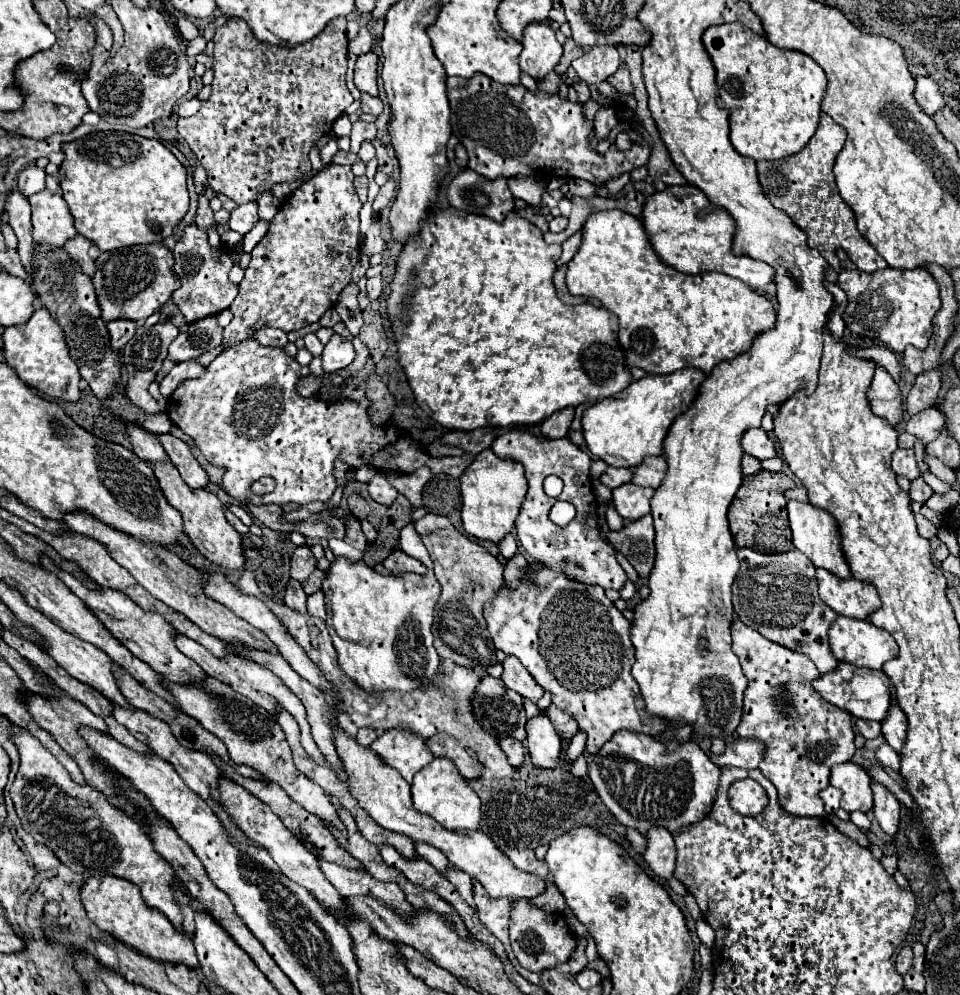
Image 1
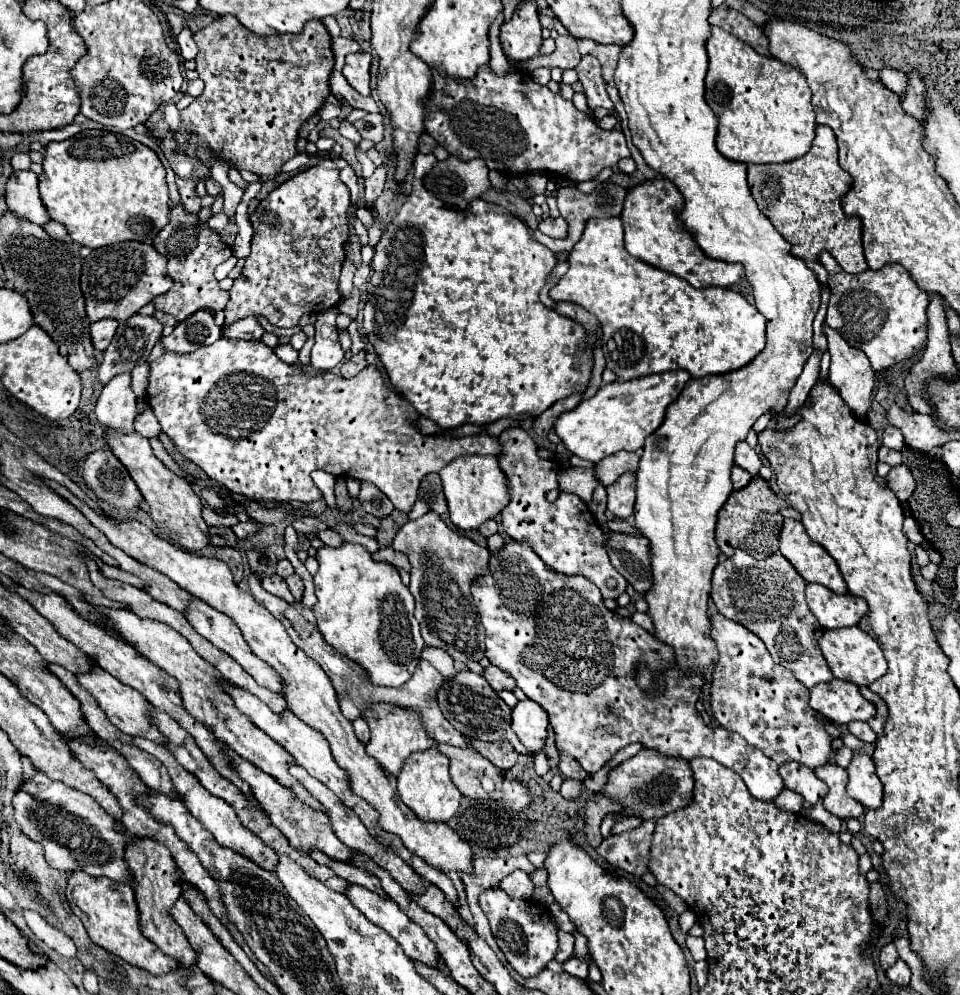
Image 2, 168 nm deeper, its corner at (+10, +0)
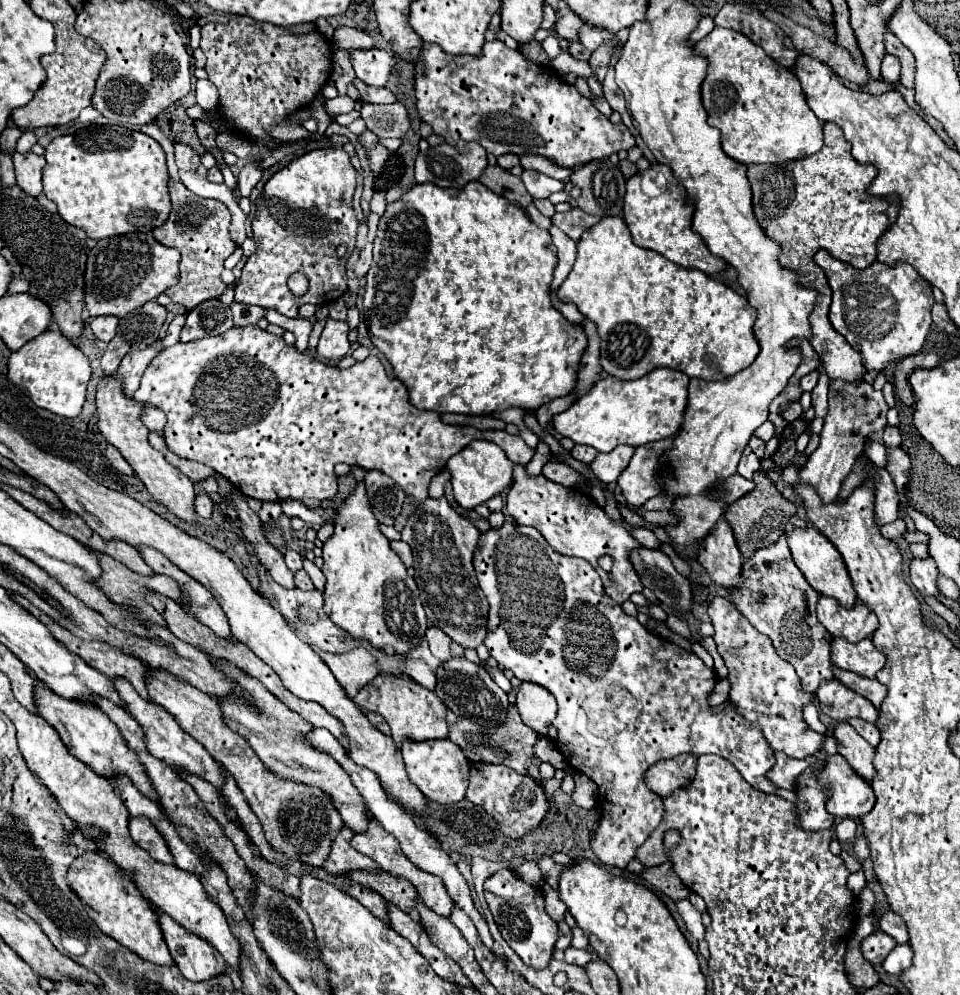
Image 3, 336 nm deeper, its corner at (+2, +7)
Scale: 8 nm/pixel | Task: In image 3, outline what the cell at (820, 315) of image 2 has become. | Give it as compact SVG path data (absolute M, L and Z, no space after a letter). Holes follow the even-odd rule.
M820 365L818 371L820 371L820 379L812 391L812 407L816 409L816 417L824 417L828 413L828 381L830 379L826 375L824 365Z

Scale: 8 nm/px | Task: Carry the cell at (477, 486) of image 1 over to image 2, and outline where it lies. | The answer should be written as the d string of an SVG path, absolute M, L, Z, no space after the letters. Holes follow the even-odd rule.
M464 454L454 458L440 472L444 496L450 508L450 520L462 530L476 530L488 518L496 518L508 502L508 486L496 456Z

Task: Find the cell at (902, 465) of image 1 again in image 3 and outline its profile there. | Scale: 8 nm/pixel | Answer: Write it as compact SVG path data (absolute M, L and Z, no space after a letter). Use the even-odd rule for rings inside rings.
M886 427L884 429L884 443L886 443L886 447L900 447L902 445L900 429L898 427Z

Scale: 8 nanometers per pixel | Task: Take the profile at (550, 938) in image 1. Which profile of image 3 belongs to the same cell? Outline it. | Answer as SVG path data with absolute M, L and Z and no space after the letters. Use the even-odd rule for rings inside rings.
M502 869L484 881L484 897L504 941L518 953L518 957L528 967L546 967L552 959L554 945L558 939L558 923L546 913L542 893L514 877L510 869Z

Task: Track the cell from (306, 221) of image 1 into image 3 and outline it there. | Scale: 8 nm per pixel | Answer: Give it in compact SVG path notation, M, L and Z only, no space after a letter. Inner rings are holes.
M328 147L310 151L288 167L274 173L266 185L262 195L256 199L256 217L252 221L256 253L248 257L240 279L234 285L236 301L246 305L260 305L266 309L274 309L286 317L298 317L298 307L304 303L314 305L330 305L348 289L346 277L346 259L338 259L336 247L340 243L348 245L348 253L354 251L356 243L356 215L352 211L352 197L356 189L356 169L350 163L348 153L342 147ZM292 273L304 273L308 279L308 291L302 297L292 295L288 289L288 277Z

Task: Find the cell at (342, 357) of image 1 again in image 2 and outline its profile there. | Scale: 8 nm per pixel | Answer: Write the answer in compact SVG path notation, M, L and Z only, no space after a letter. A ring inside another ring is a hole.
M328 308L326 312L320 312L316 318L316 334L314 334L314 346L312 346L312 368L318 372L332 370L344 360L344 350L338 342L338 328L336 328L336 308Z

